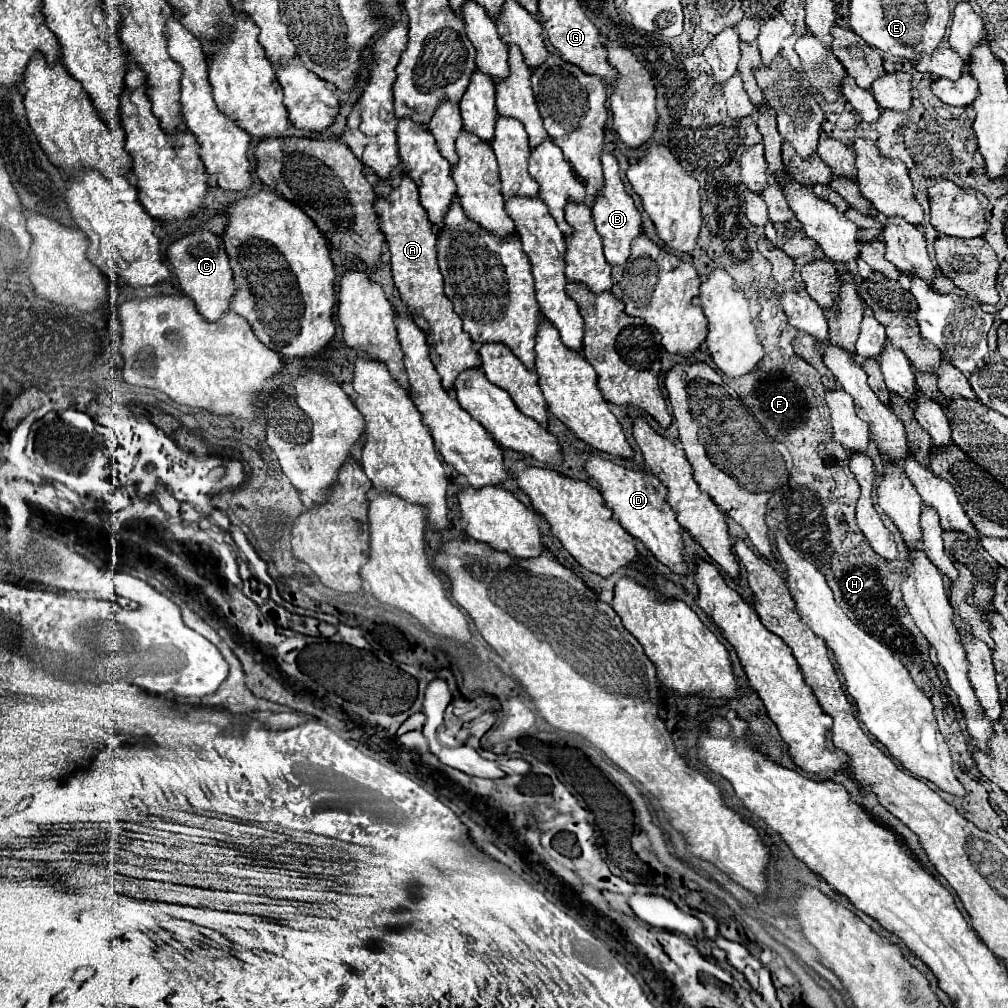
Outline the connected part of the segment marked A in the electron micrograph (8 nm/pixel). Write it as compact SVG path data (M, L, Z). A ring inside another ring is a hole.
M400 174L400 182L390 190L388 196L378 196L374 202L374 210L380 216L380 230L386 238L390 250L390 266L394 284L400 290L402 300L408 304L408 312L412 314L418 328L426 332L426 342L430 348L430 360L438 370L442 384L446 390L452 390L458 372L480 366L478 354L472 352L472 340L462 330L462 320L452 310L450 300L444 294L444 280L436 264L436 234L432 230L432 222L426 216L418 200L418 188L408 174Z

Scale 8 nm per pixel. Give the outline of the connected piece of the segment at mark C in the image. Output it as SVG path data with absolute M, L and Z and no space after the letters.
M198 230L194 234L178 238L174 244L168 246L166 256L170 266L180 282L180 288L186 296L190 296L206 320L218 320L218 316L228 310L228 300L234 292L232 272L228 266L228 256L224 252L222 240L206 230Z

